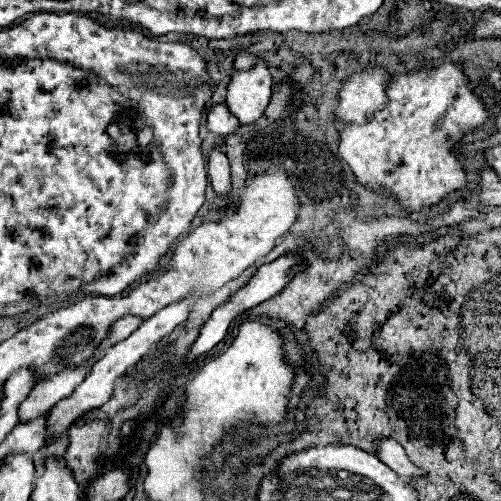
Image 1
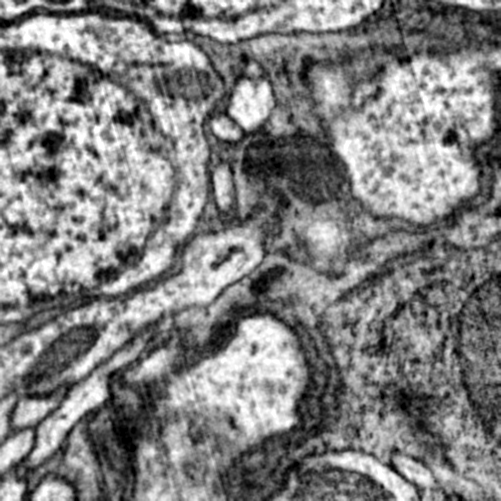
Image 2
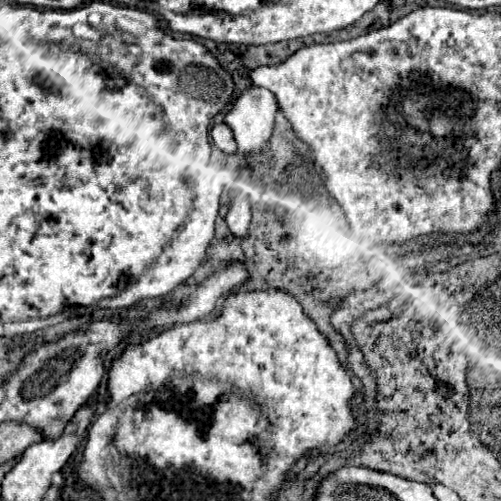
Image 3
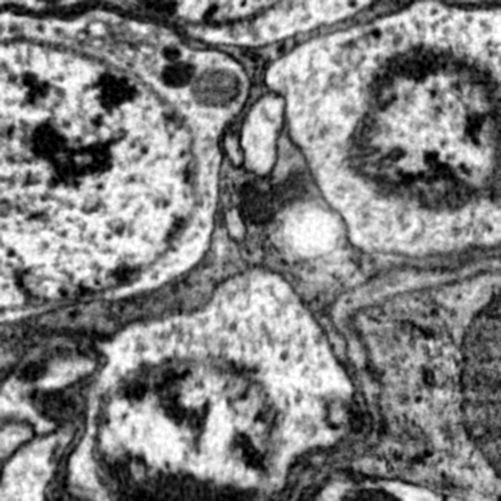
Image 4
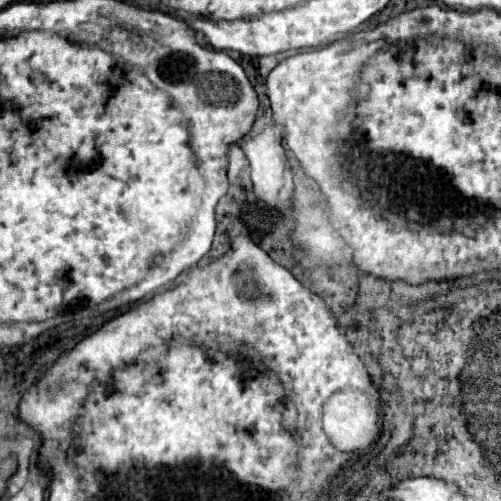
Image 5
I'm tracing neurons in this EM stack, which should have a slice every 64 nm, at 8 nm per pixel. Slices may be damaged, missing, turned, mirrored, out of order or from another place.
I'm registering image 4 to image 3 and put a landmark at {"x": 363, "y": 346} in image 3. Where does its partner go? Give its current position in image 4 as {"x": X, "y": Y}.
{"x": 348, "y": 338}

